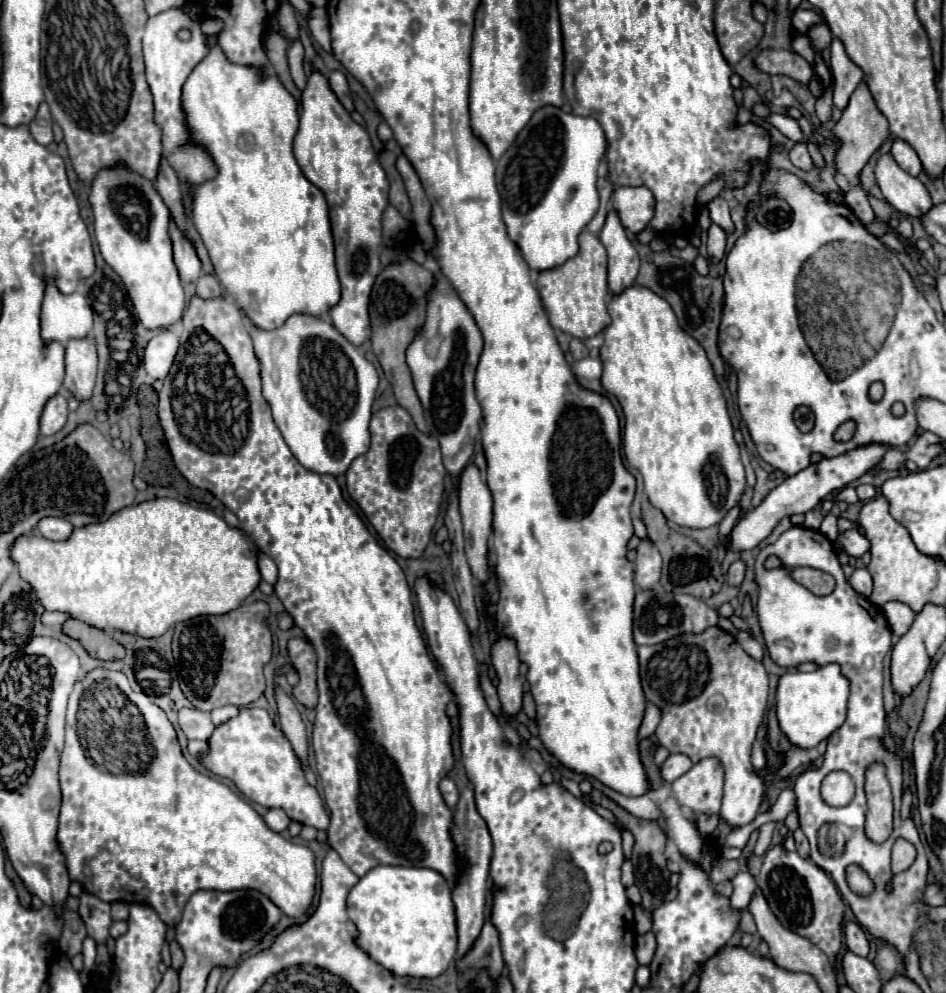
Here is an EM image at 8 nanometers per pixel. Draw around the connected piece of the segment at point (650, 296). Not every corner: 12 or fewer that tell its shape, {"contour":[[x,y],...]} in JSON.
{"contour":[[611,295],[601,383],[651,505],[691,529],[745,491],[723,391],[671,305]]}

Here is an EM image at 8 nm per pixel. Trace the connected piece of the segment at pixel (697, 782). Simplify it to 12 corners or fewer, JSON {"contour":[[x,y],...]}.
{"contour":[[701,759],[673,783],[687,815],[719,813],[721,761]]}

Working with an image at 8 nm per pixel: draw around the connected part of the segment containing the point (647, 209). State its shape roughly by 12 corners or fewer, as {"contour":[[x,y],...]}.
{"contour":[[617,187],[611,203],[621,223],[641,233],[653,219],[653,193]]}

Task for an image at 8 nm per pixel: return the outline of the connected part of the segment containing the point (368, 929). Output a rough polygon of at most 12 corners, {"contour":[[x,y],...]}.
{"contour":[[377,865],[351,889],[357,945],[393,975],[457,953],[445,877]]}

